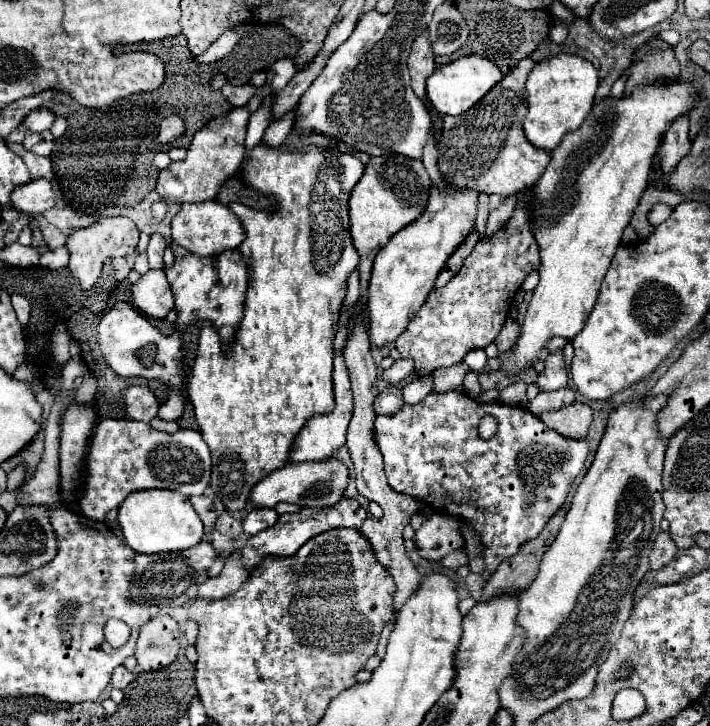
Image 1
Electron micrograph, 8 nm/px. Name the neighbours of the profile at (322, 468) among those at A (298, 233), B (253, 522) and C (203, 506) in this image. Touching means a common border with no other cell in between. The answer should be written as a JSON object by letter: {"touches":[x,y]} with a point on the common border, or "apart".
{"A":{"touches":[263,478]},"B":{"touches":[266,507]},"C":"apart"}

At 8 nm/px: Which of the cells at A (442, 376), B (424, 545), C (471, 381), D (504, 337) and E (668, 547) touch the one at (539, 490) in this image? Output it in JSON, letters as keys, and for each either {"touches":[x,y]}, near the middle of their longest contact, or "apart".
{"A":{"touches":[443,391]},"B":{"touches":[445,513]},"C":{"touches":[468,395]},"D":"apart","E":"apart"}

